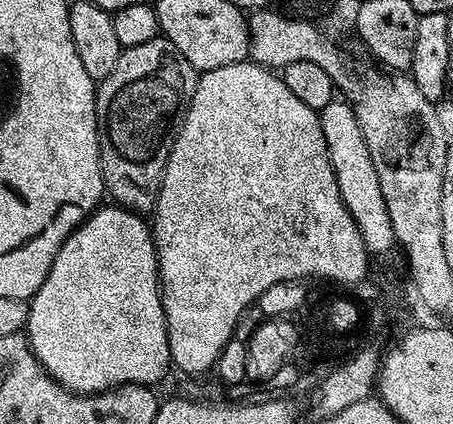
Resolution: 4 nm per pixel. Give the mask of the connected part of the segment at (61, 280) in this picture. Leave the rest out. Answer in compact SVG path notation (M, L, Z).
M114 203L104 204L102 207L91 212L85 221L82 221L66 239L63 246L57 251L53 259L53 267L49 275L45 275L45 283L41 283L35 296L31 298L27 307L27 324L25 336L31 345L31 351L35 358L47 371L47 376L53 378L73 393L103 393L107 389L116 389L119 385L146 385L148 387L158 386L158 381L166 375L167 369L172 368L171 352L167 342L167 320L163 310L163 298L161 296L161 282L159 279L159 260L155 254L155 239L153 229L147 225L142 216L134 209L125 209Z

